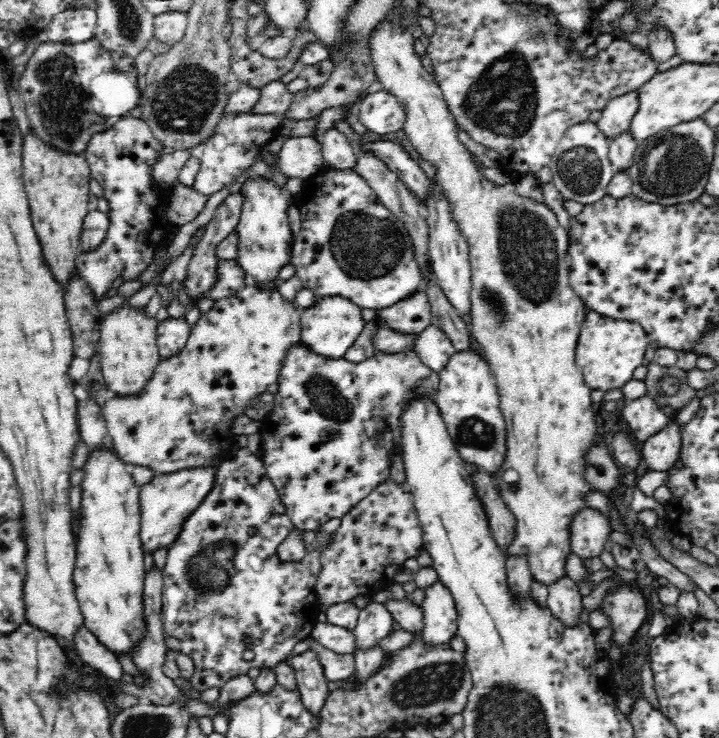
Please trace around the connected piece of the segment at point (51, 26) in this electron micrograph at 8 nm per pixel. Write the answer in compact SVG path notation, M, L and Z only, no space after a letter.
M88 7L69 8L52 16L52 21L40 30L37 42L84 43L93 39L96 28L95 10Z

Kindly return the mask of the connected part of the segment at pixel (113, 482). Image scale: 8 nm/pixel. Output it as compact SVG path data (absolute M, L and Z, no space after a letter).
M94 449L87 460L85 477L82 481L82 506L80 508L80 528L76 538L76 566L74 585L76 598L83 614L85 632L92 635L116 658L127 655L144 642L148 636L143 590L148 568L148 558L140 537L141 505L139 502L139 486L134 483L129 466L117 453L106 449Z

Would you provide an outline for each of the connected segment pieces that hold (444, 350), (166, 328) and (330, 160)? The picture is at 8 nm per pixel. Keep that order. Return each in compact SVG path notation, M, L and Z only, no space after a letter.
M436 325L427 326L422 330L415 340L413 350L428 368L436 372L440 372L455 353L448 335Z
M168 317L157 326L156 344L161 359L176 356L186 346L190 327L186 319Z
M335 126L317 137L325 161L325 168L345 170L355 168L355 147Z

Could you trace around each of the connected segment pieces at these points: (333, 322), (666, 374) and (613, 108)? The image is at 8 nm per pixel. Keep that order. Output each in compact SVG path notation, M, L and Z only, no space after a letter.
M319 296L313 306L298 308L300 313L300 340L312 352L328 358L342 358L364 328L360 307L342 296Z
M654 361L647 363L645 385L647 394L661 407L670 406L674 410L681 410L696 397L696 390L687 379L687 372L678 368L661 367Z
M638 90L628 92L619 98L613 99L601 110L601 117L597 125L610 139L614 134L629 130L634 115L640 106L640 93Z

